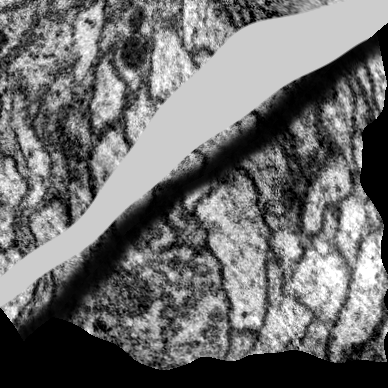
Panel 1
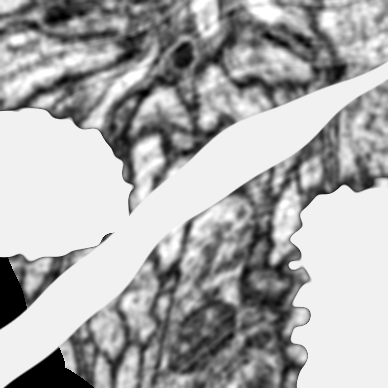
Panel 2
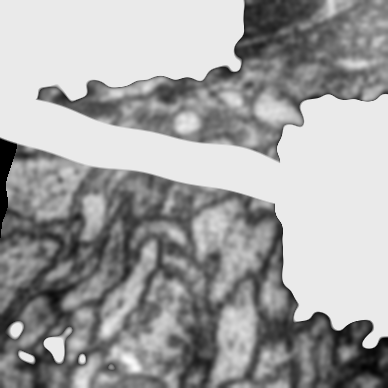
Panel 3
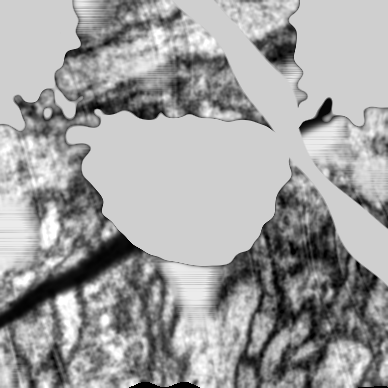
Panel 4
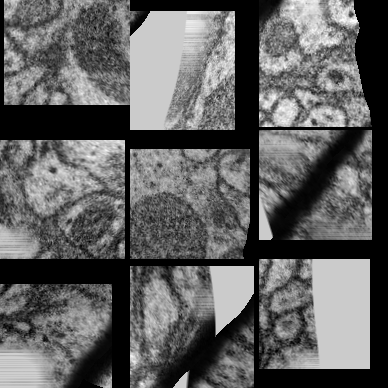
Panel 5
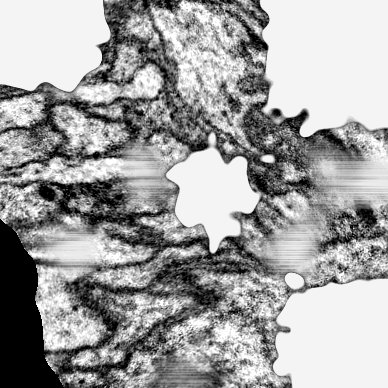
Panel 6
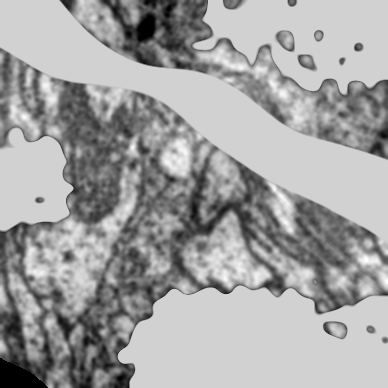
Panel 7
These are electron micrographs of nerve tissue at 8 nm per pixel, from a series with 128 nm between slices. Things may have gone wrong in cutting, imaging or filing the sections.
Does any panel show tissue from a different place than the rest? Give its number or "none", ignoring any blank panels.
5

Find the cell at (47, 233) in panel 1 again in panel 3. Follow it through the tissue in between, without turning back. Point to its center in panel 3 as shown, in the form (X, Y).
(15, 365)

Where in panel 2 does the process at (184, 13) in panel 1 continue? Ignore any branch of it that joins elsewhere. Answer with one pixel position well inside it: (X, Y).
(260, 60)

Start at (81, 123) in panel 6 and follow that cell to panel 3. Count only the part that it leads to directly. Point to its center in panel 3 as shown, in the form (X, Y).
(109, 273)

